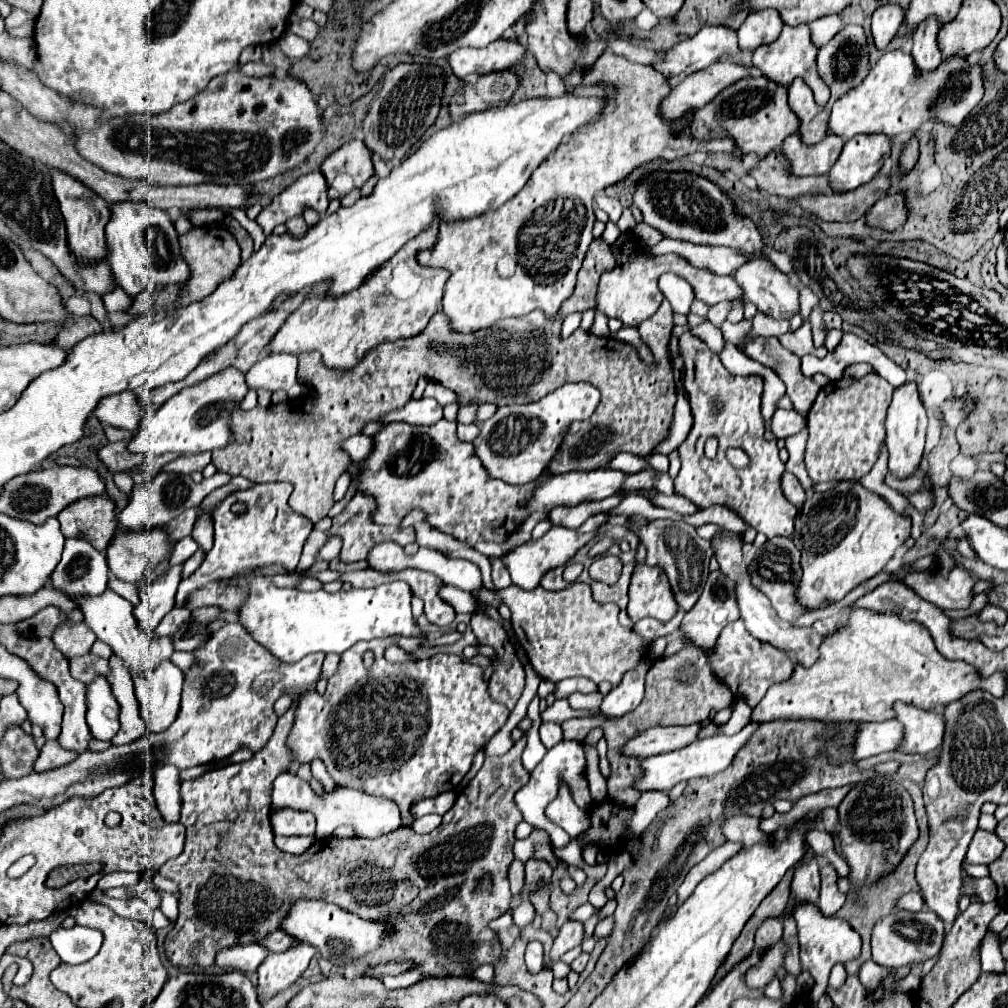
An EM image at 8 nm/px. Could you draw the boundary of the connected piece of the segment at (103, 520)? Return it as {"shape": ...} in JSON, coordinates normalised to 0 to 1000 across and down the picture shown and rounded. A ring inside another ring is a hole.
{"shape":[[[89,492],[65,502],[58,510],[65,534],[85,534],[95,546],[105,546],[115,526],[113,498],[107,492]]]}

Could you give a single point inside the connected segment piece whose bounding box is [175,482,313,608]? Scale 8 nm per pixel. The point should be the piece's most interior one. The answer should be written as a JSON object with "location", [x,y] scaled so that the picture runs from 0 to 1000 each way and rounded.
{"location":[267,528]}

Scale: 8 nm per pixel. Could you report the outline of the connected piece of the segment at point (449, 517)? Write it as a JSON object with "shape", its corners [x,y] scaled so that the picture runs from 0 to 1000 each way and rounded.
{"shape":[[[437,417],[429,423],[411,423],[403,419],[385,421],[371,433],[373,444],[369,452],[361,460],[349,458],[345,466],[349,472],[357,470],[355,486],[369,490],[373,494],[375,498],[375,506],[371,510],[373,520],[397,522],[405,508],[419,506],[423,508],[423,516],[427,518],[427,522],[446,530],[448,534],[460,540],[470,542],[472,538],[500,538],[526,512],[522,504],[516,502],[516,498],[522,496],[522,492],[530,488],[530,482],[538,480],[538,476],[542,476],[548,468],[542,466],[534,476],[518,482],[506,482],[498,476],[486,476],[482,464],[478,464],[478,458],[474,458],[474,452],[470,452],[470,442],[466,438],[452,437],[452,427],[448,423],[450,421],[444,417]]]}

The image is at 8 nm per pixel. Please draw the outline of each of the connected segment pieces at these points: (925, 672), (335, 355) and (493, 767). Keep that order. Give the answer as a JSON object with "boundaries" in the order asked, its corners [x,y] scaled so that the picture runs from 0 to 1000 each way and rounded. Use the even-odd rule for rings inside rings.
{"boundaries":[[[[843,603],[841,617],[817,633],[813,651],[804,663],[788,661],[784,675],[762,683],[752,700],[746,702],[746,714],[764,716],[780,712],[808,714],[863,714],[875,716],[887,712],[885,698],[899,696],[917,704],[938,700],[966,683],[994,690],[998,671],[986,669],[972,673],[966,661],[954,655],[938,655],[927,641],[923,625],[905,615],[895,615],[887,607],[865,607],[861,603]]],[[[435,220],[401,242],[383,262],[379,262],[379,266],[375,266],[375,270],[363,276],[357,286],[341,292],[339,296],[323,296],[323,282],[313,284],[308,294],[304,294],[300,304],[292,308],[292,312],[288,312],[288,315],[274,329],[268,339],[270,351],[317,349],[323,365],[345,369],[375,341],[419,331],[438,302],[440,282],[446,274],[442,268],[417,264],[411,256],[415,246],[427,246],[431,242],[433,232]]],[[[304,687],[292,690],[292,696],[288,700],[288,704],[276,712],[274,722],[272,722],[272,728],[268,730],[268,734],[264,736],[264,742],[258,742],[246,756],[240,756],[240,758],[228,758],[228,760],[220,760],[220,762],[212,762],[212,764],[206,764],[204,768],[196,770],[196,772],[190,772],[190,774],[183,774],[181,776],[181,808],[179,808],[179,815],[185,819],[185,839],[183,839],[183,845],[177,849],[177,851],[171,851],[167,853],[157,865],[165,871],[169,871],[171,875],[177,877],[177,883],[179,883],[179,893],[177,893],[177,913],[171,917],[175,919],[171,925],[167,925],[165,929],[165,948],[167,952],[173,956],[173,958],[210,958],[212,952],[214,952],[214,946],[218,942],[224,942],[224,940],[230,940],[230,938],[242,938],[242,937],[254,937],[256,933],[260,933],[260,929],[276,923],[280,919],[280,913],[284,911],[284,905],[290,901],[290,897],[294,897],[296,893],[323,893],[323,895],[333,895],[339,903],[343,905],[349,905],[357,911],[365,911],[365,913],[385,913],[393,919],[395,927],[391,929],[389,937],[381,937],[381,940],[375,944],[375,946],[369,946],[369,948],[363,948],[359,950],[359,954],[355,954],[353,958],[347,956],[341,960],[341,968],[343,970],[357,970],[359,968],[359,960],[363,960],[363,956],[377,956],[377,954],[383,954],[383,952],[411,952],[415,956],[415,962],[421,964],[421,966],[429,966],[429,968],[464,968],[470,960],[478,958],[478,956],[486,956],[486,958],[492,958],[494,954],[498,954],[500,950],[500,938],[496,937],[494,933],[494,927],[490,923],[486,923],[486,915],[494,909],[498,909],[500,905],[504,905],[506,901],[506,879],[504,879],[504,859],[510,851],[508,847],[508,839],[510,839],[510,823],[512,819],[518,815],[518,806],[514,806],[514,800],[510,796],[510,788],[514,782],[518,782],[524,772],[526,772],[526,766],[518,760],[518,744],[522,740],[522,728],[500,748],[498,751],[481,752],[479,760],[476,762],[476,766],[466,774],[466,778],[454,788],[450,800],[446,802],[446,806],[440,808],[438,812],[438,817],[429,823],[427,827],[413,827],[409,821],[401,819],[401,821],[395,821],[383,829],[377,829],[377,831],[333,831],[333,829],[327,829],[327,831],[319,831],[319,833],[313,833],[300,849],[288,849],[284,845],[278,845],[274,839],[272,839],[272,825],[269,821],[268,815],[268,782],[274,774],[274,770],[284,764],[290,756],[292,756],[292,746],[286,742],[284,734],[288,730],[288,722],[292,720],[292,706],[294,706],[294,700],[296,700],[296,694],[302,690]],[[480,865],[486,865],[488,867],[488,873],[490,873],[490,881],[488,883],[474,883],[472,881],[472,873],[480,867]]]]}

